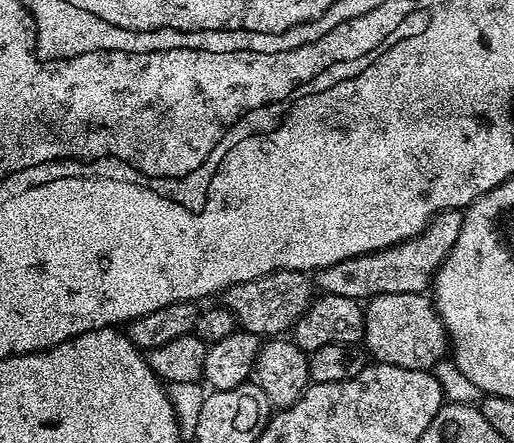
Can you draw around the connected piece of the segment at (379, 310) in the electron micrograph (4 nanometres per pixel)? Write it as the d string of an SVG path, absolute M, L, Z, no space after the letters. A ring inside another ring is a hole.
M428 293L380 294L364 303L365 337L363 346L374 363L391 364L395 368L432 371L447 354L445 325Z

